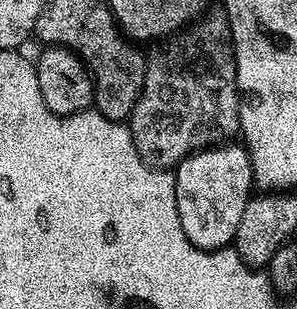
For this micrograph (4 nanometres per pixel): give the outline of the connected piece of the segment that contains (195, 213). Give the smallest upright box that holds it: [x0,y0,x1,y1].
[173,144,255,250]

